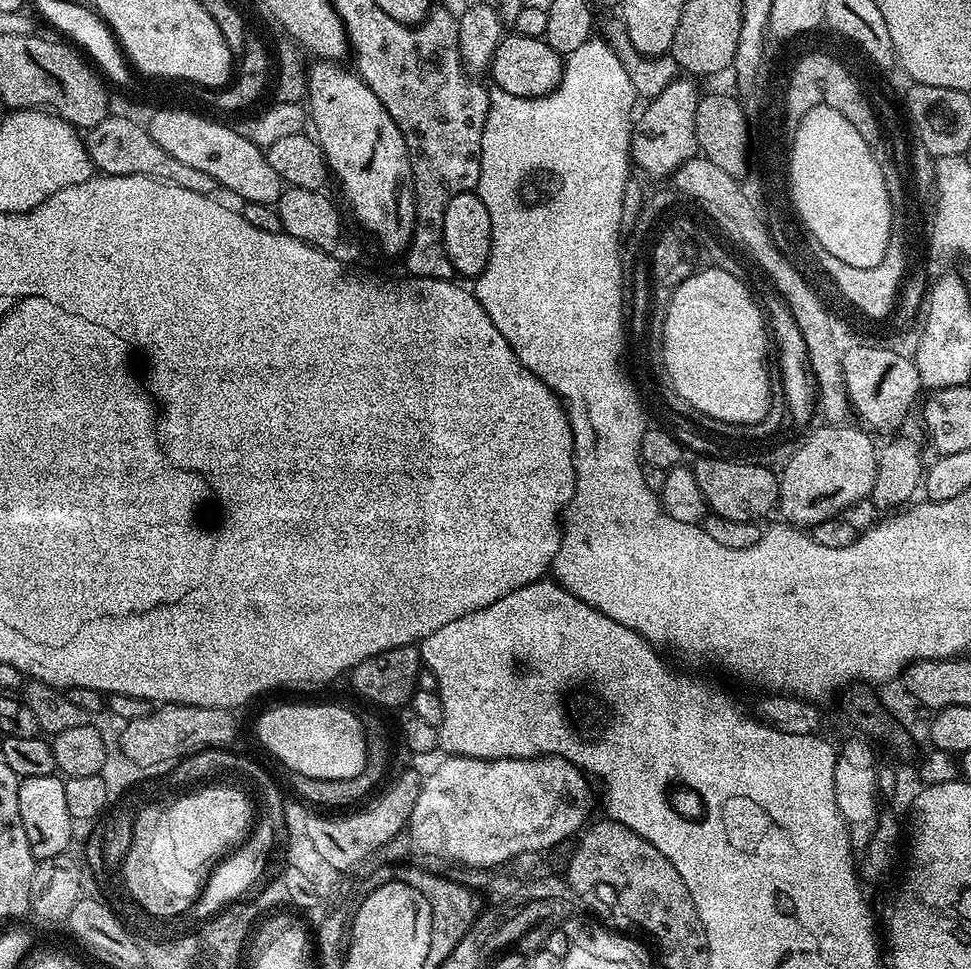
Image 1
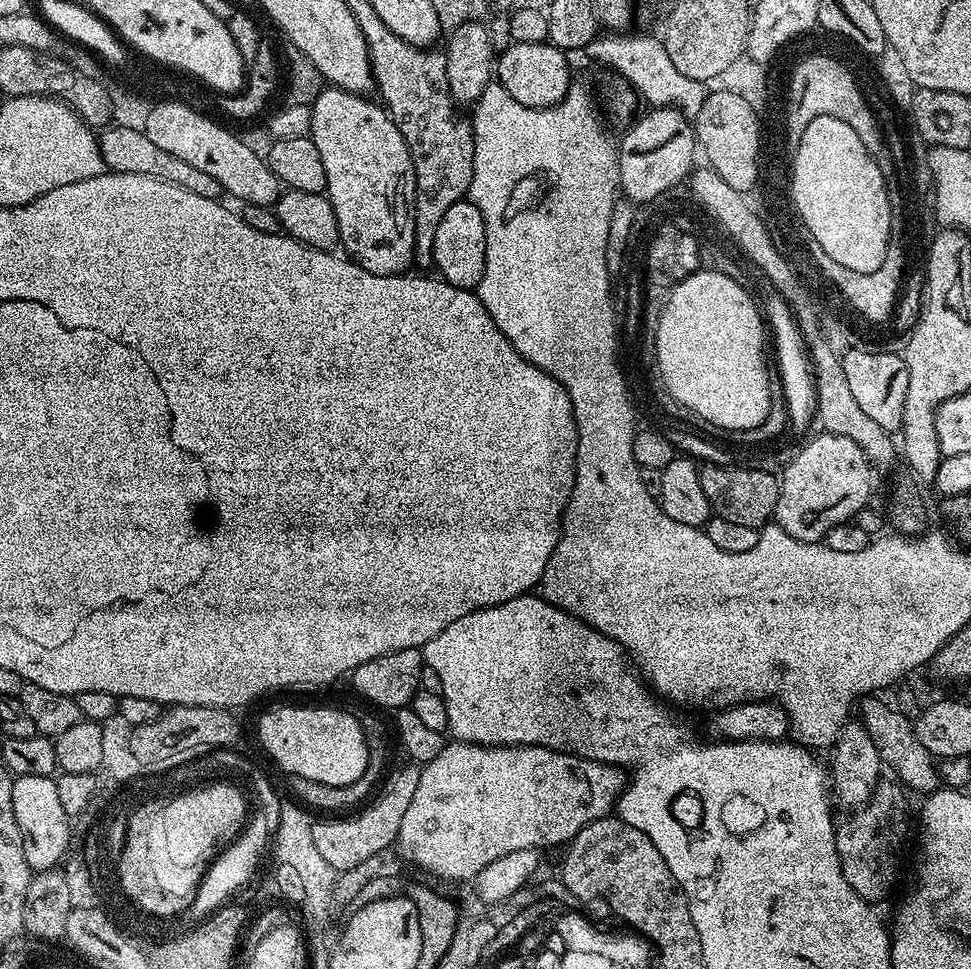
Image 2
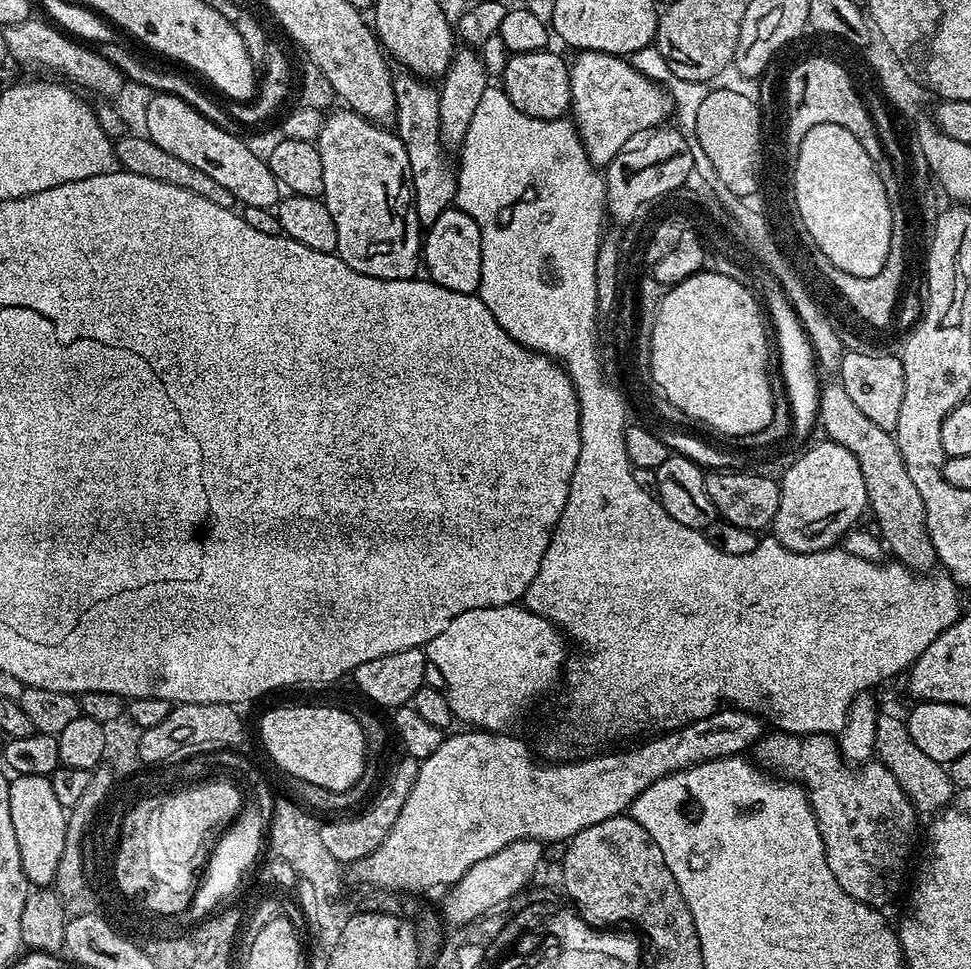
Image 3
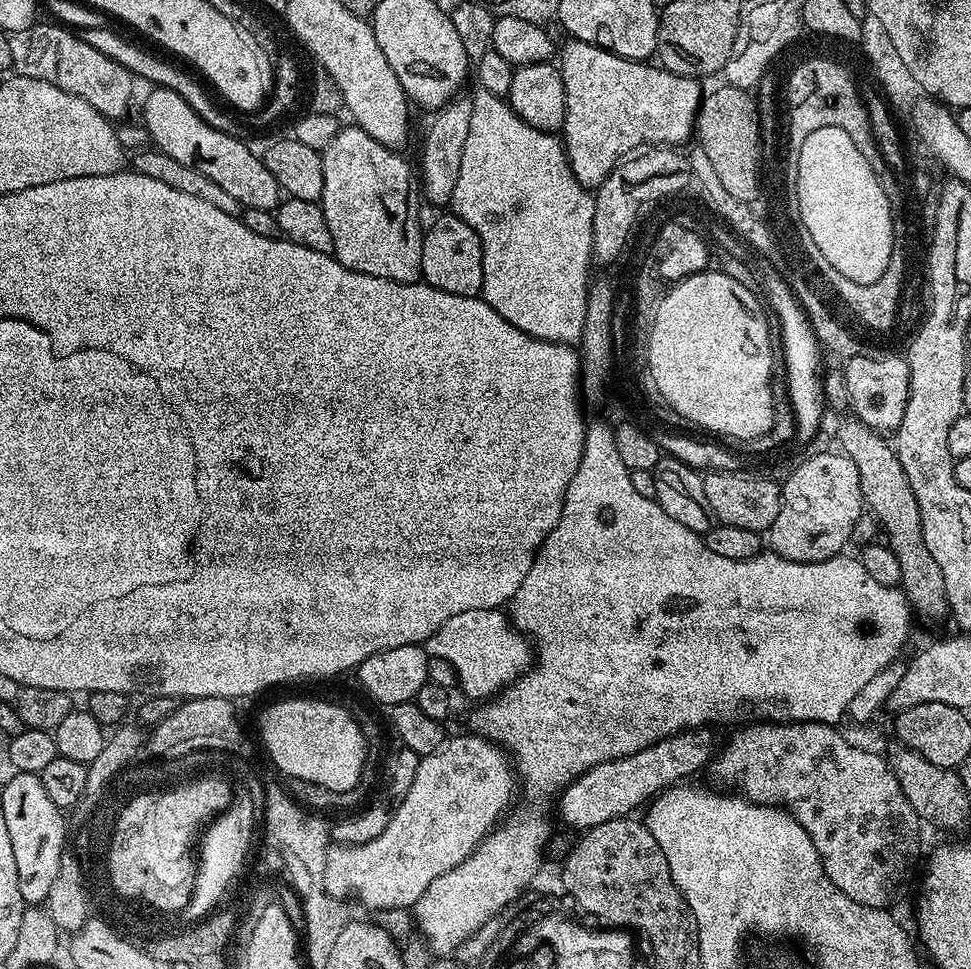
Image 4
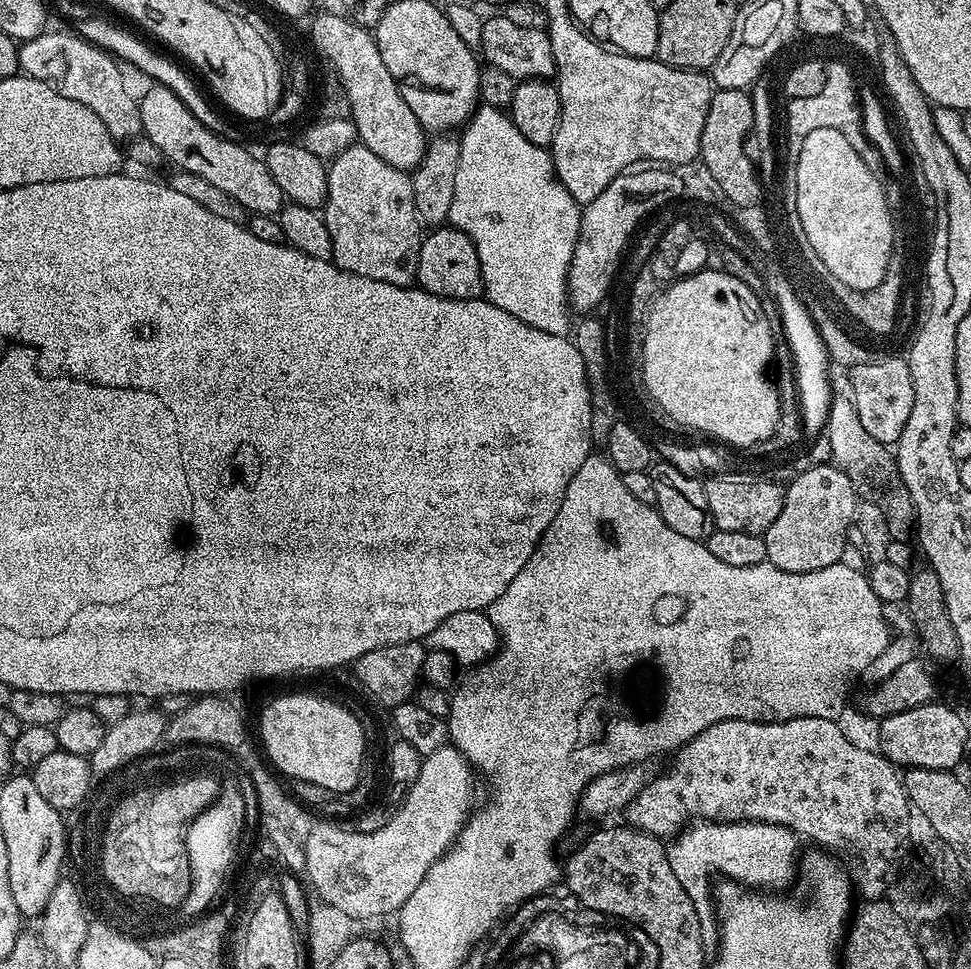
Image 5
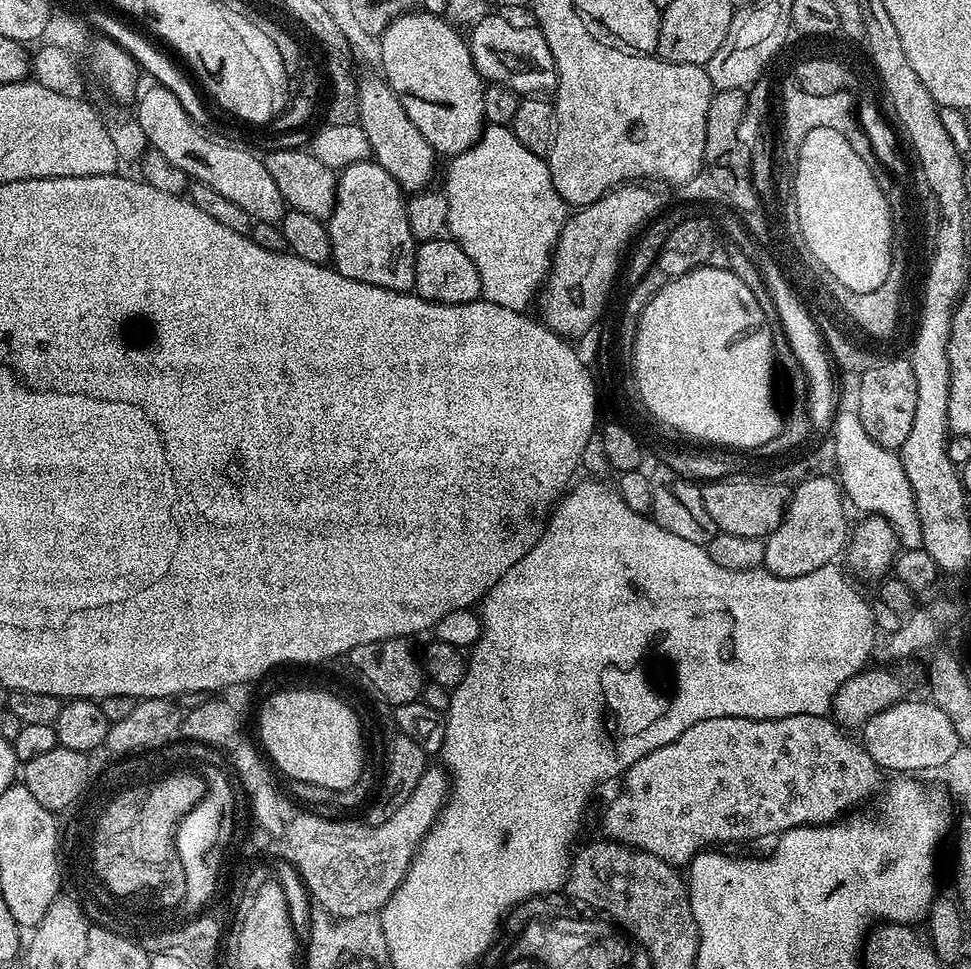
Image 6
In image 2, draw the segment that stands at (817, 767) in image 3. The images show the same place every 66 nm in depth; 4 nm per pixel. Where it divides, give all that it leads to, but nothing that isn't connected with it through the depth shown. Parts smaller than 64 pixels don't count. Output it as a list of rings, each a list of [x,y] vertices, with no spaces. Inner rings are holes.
[[[880,782],[864,804],[849,811],[849,816],[836,826],[836,845],[840,870],[858,895],[869,902],[884,900],[896,884],[900,872],[900,855],[908,836],[908,800],[899,783]]]

